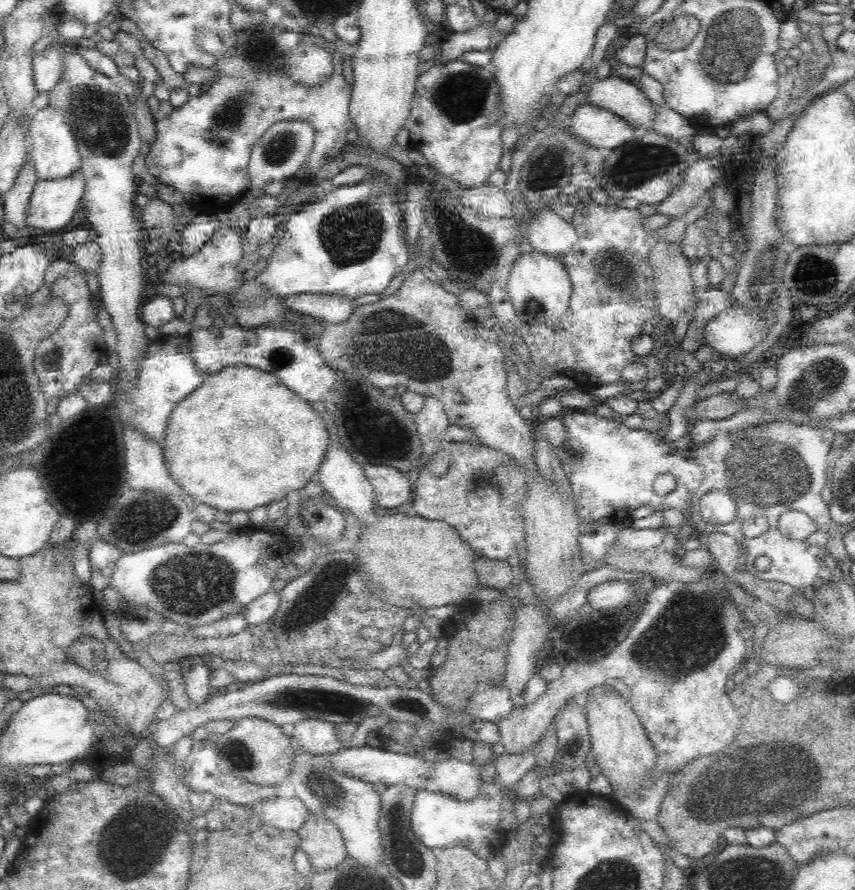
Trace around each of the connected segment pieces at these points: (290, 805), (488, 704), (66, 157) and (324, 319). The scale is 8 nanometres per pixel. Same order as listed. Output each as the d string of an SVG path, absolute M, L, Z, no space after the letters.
M278 796L251 809L252 813L261 815L263 824L294 833L307 821L310 814L300 799Z
M480 685L474 691L465 711L475 718L476 723L490 720L497 724L514 711L514 703L508 698L506 686Z
M48 106L43 110L34 110L30 119L27 138L30 143L29 155L35 164L36 176L39 181L58 180L70 177L77 173L81 167L81 154L79 153L76 139L68 122L60 113L60 110Z
M292 294L288 298L284 298L283 301L291 311L310 314L310 318L318 318L321 324L342 324L346 322L348 316L354 312L354 304L359 302L358 300L328 294Z

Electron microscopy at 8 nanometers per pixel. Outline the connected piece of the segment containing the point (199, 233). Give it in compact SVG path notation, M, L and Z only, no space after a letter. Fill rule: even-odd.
M215 213L200 214L187 220L179 235L180 246L175 249L176 254L181 257L196 254L213 237L218 226Z

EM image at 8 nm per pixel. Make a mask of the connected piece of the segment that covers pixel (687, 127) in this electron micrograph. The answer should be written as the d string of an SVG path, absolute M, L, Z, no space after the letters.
M654 105L653 108L655 109L654 131L668 138L685 142L688 142L697 134L697 129L692 122L688 122L688 119L682 117L667 105L662 107Z

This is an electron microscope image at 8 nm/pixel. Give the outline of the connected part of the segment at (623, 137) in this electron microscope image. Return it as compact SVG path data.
M583 102L570 119L570 134L604 152L632 141L639 134L636 127L618 115Z

